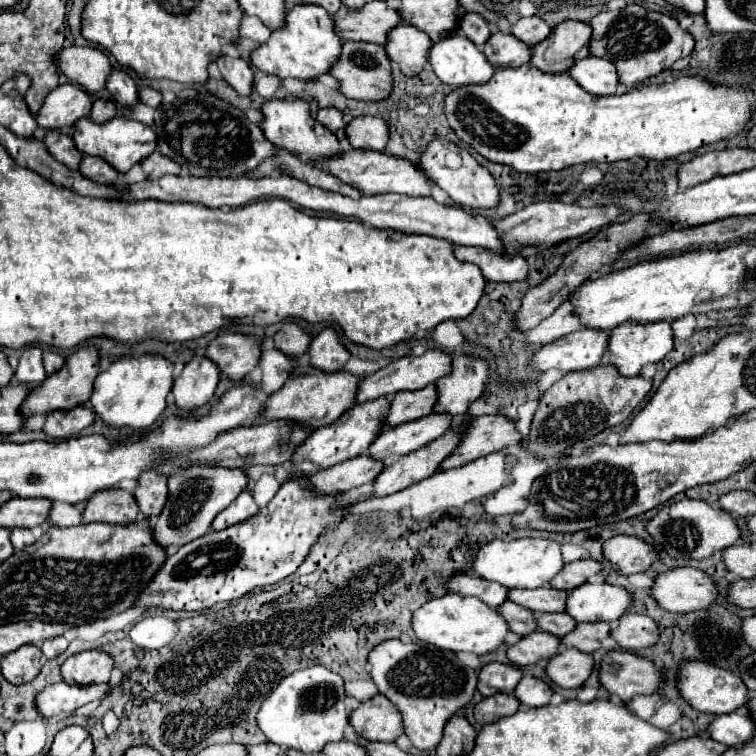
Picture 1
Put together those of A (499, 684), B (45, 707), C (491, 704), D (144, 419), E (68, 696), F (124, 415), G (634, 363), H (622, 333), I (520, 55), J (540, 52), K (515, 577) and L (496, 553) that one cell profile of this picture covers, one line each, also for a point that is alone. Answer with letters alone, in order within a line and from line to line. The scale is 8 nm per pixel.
A
B E
C
D F
G H
I
J
K L

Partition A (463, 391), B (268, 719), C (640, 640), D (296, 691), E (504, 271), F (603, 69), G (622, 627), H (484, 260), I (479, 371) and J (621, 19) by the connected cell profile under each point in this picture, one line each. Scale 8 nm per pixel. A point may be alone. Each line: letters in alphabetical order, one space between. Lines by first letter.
A I
B D
C G
E H
F
J

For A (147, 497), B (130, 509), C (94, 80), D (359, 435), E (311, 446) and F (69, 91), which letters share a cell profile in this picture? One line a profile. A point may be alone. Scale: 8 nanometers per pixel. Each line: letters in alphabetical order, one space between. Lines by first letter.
A
B
C
D E
F

